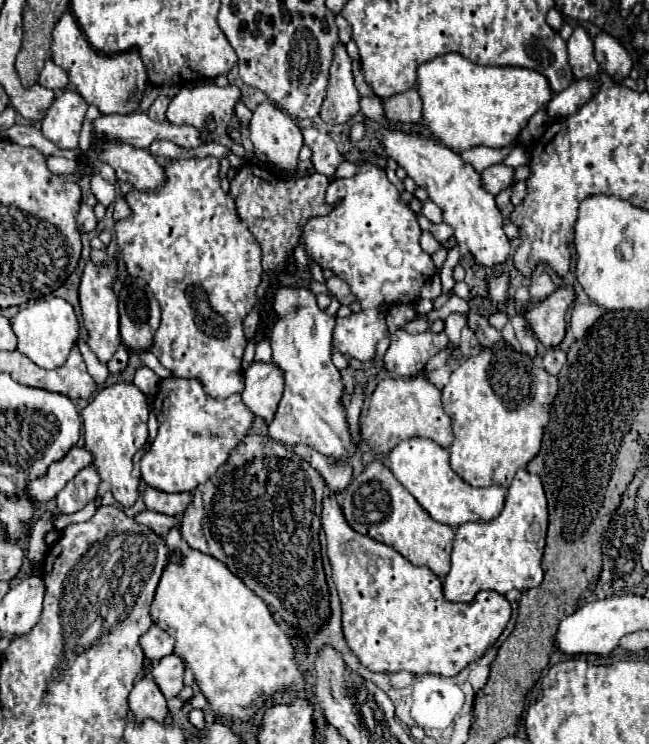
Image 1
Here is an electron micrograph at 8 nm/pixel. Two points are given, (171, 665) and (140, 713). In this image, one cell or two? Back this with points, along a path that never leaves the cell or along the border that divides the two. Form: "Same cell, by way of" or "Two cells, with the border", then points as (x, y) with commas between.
Two cells, with the border (149, 675), (153, 677), (154, 682), (156, 682), (156, 684), (160, 687), (162, 694), (164, 694), (164, 696), (167, 699)

